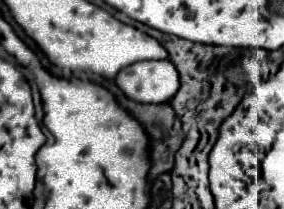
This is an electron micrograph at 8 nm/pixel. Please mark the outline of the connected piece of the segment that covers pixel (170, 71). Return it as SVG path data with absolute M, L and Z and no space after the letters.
M143 60L123 68L117 86L127 98L143 104L169 102L179 90L179 74L171 60Z

